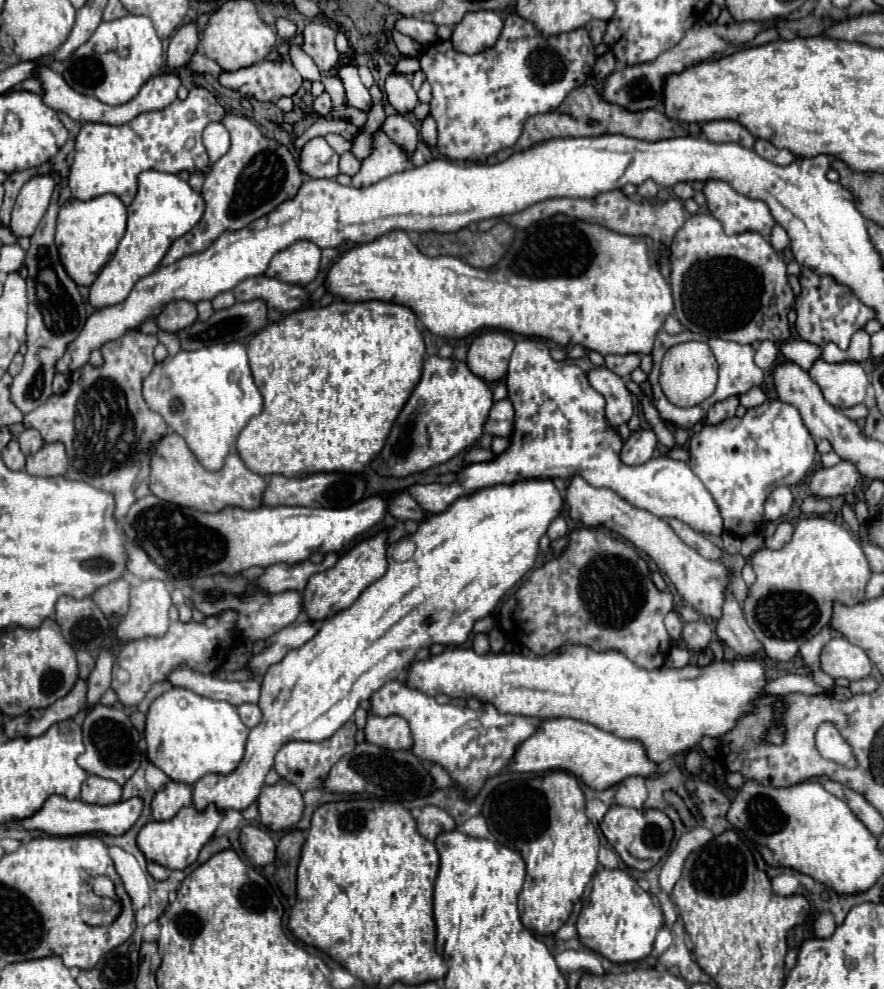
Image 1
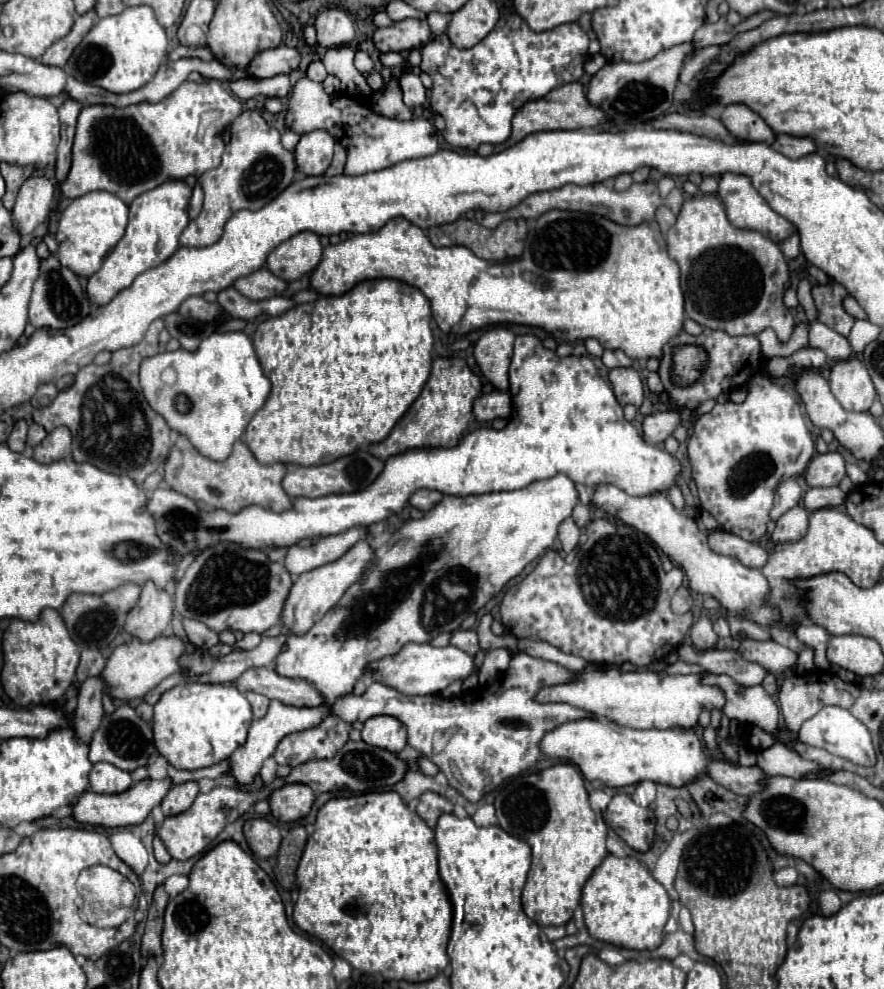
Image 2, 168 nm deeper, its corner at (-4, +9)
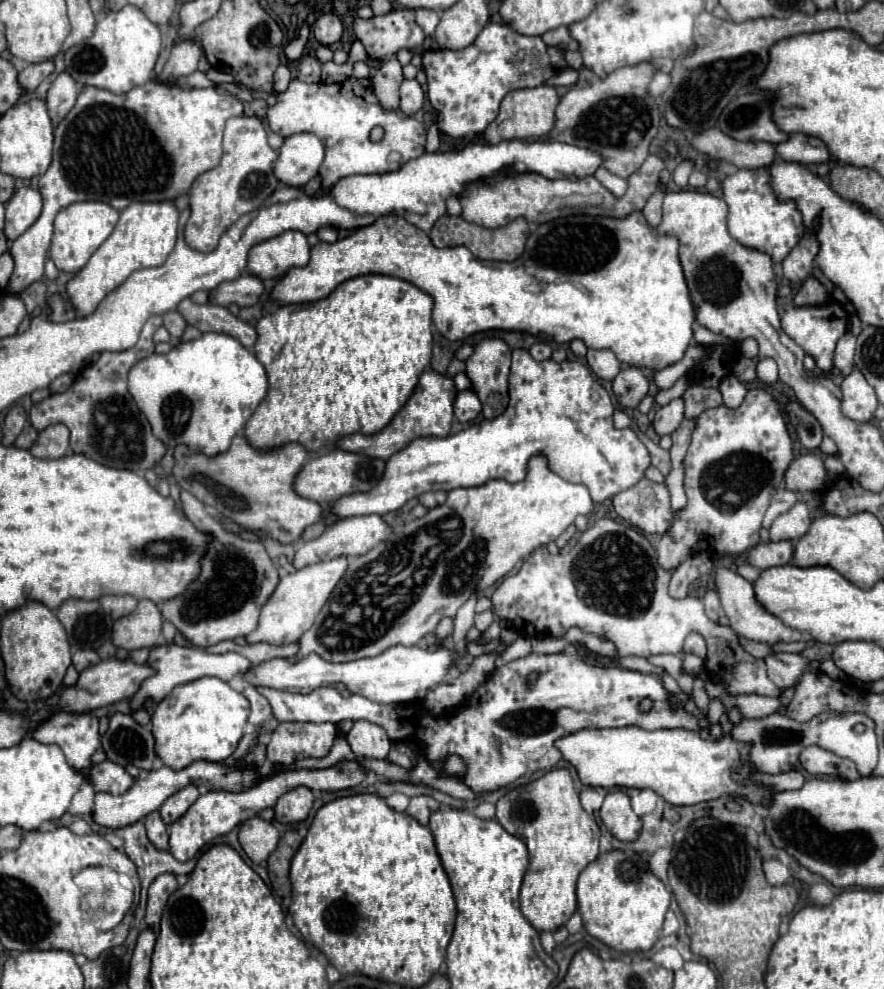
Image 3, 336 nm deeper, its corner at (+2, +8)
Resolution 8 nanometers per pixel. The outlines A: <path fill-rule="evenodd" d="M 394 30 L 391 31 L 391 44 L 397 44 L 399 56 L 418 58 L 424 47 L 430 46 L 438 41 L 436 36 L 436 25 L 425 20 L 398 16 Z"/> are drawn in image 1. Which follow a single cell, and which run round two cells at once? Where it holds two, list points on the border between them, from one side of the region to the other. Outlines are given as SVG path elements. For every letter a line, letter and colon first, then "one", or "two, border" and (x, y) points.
A: two, border (395, 29), (412, 37), (423, 47)

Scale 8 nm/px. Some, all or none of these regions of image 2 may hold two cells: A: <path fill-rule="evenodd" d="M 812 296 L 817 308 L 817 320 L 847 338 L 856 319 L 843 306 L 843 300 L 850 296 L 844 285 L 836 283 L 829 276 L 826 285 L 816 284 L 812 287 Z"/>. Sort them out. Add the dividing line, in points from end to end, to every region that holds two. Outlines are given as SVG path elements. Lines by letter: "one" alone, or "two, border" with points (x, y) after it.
A: one

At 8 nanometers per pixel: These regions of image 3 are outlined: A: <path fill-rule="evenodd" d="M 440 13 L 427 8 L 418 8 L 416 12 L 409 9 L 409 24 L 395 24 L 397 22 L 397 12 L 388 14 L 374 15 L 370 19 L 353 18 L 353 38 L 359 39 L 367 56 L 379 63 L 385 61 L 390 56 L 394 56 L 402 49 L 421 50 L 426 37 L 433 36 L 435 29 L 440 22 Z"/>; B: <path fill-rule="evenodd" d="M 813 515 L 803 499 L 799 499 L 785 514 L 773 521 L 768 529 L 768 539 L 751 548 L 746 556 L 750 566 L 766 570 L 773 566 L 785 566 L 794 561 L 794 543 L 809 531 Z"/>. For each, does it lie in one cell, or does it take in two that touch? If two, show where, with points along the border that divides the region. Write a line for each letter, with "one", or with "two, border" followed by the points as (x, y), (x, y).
A: two, border (415, 12), (415, 21), (426, 36)
B: two, border (767, 539), (773, 541), (791, 539), (794, 542)

